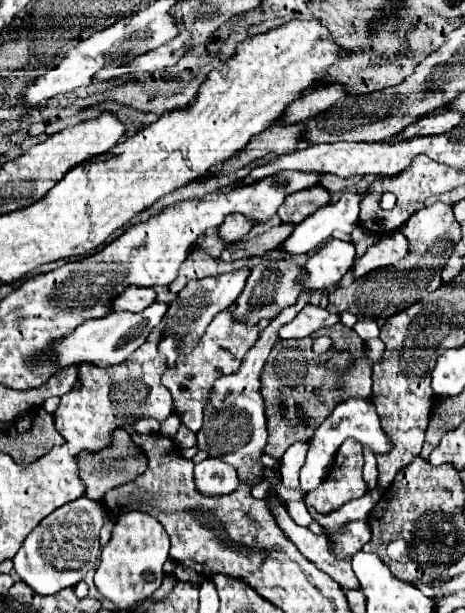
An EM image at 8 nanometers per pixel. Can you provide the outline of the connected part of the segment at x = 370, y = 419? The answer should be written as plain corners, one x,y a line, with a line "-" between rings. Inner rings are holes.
347,399
347,401
341,401
333,409
329,419
325,419
323,425
317,429
317,435
313,435
313,439
309,441
309,453
307,453
305,465
301,469
301,489
305,493
313,491
325,479
325,475
327,475
331,463
333,463
333,455
337,453
337,449
341,447
341,443
347,437
353,437
353,439
361,441
373,453
389,451
389,439
385,439
385,433
379,427
379,419
377,419
377,413
373,411
371,399

